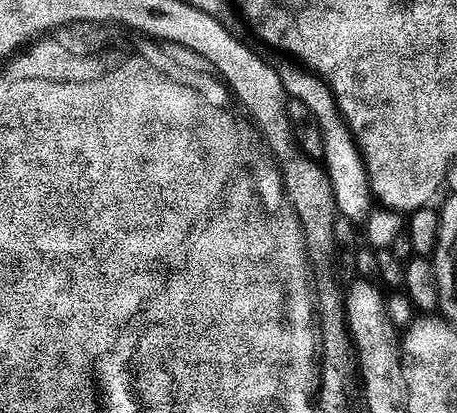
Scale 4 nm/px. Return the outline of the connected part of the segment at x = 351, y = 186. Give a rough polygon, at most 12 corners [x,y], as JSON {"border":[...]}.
{"border":[[281,66],[289,98],[323,132],[323,165],[340,217],[374,209],[365,162],[329,84]]}

